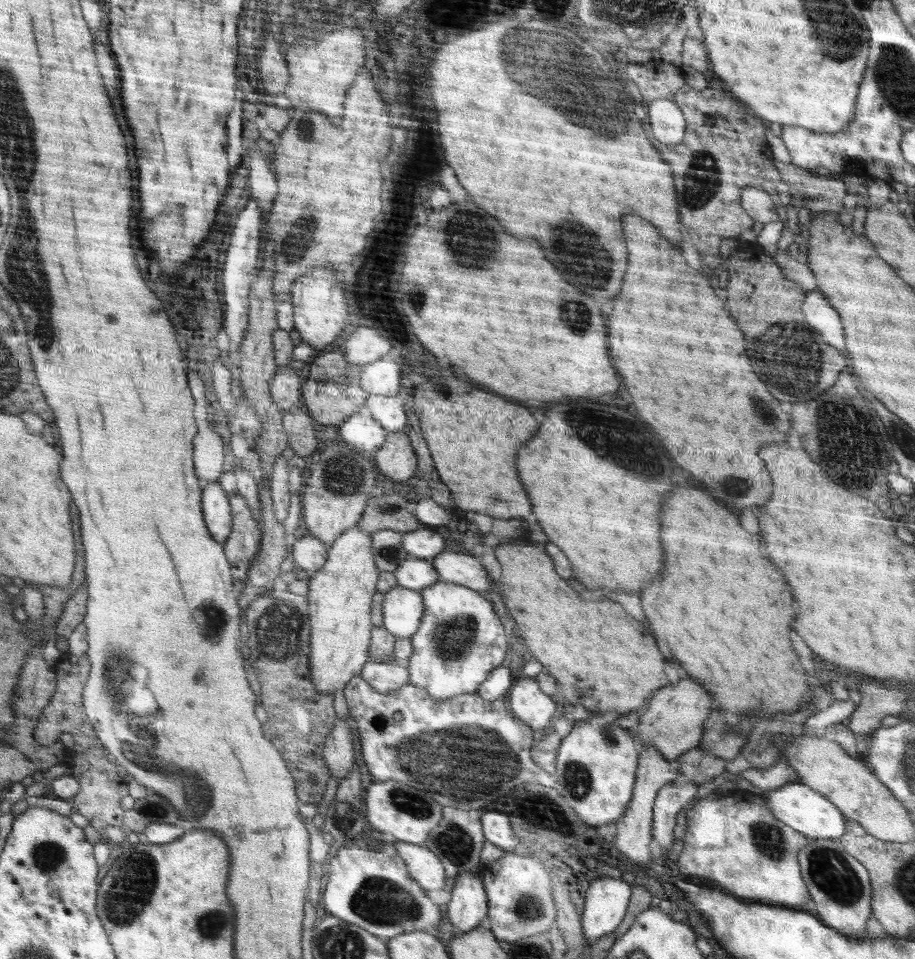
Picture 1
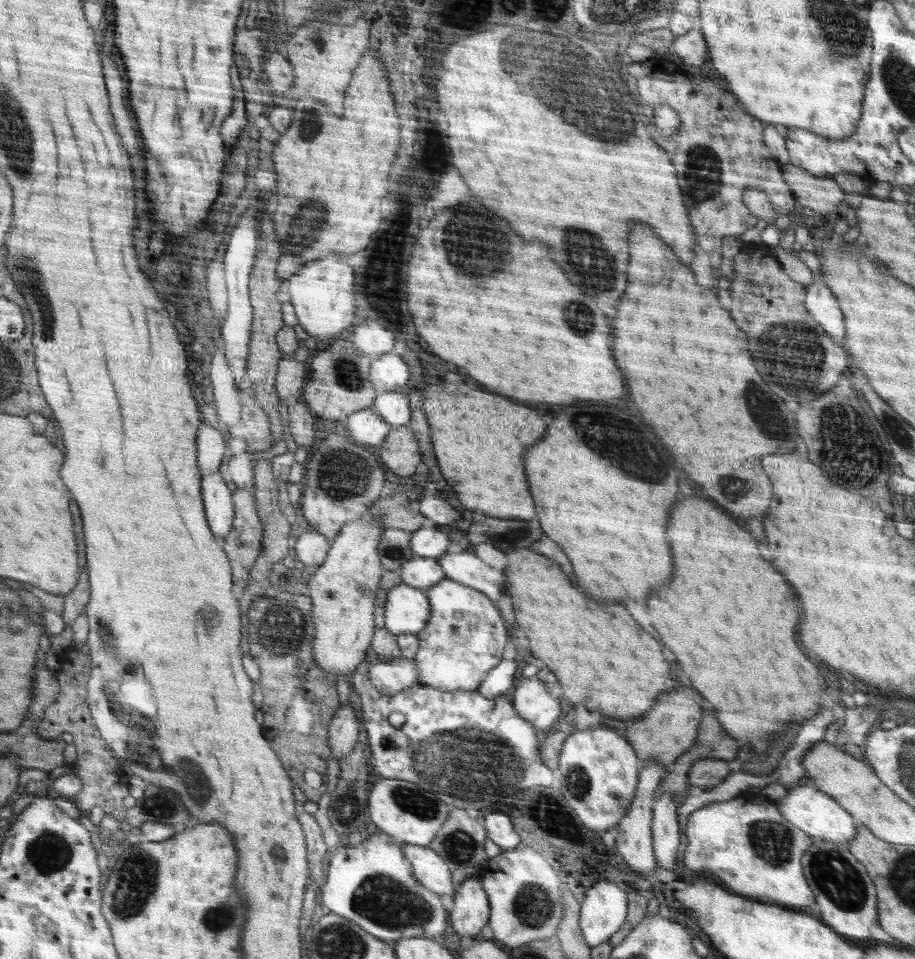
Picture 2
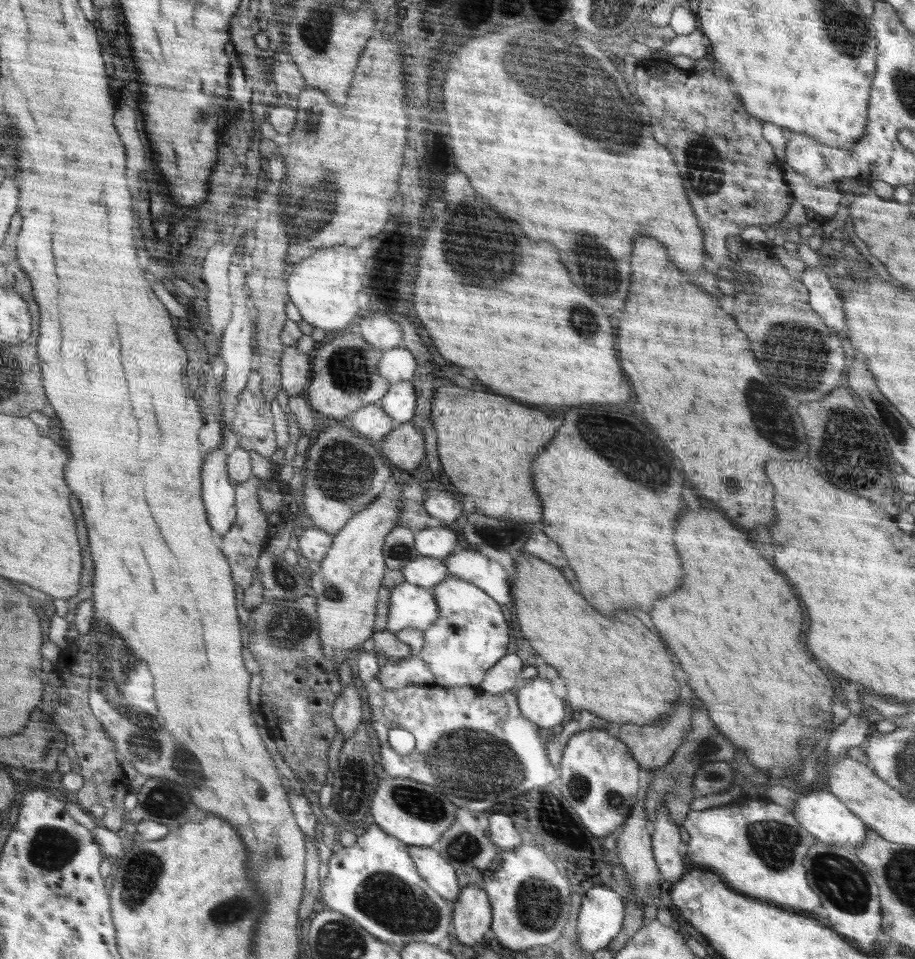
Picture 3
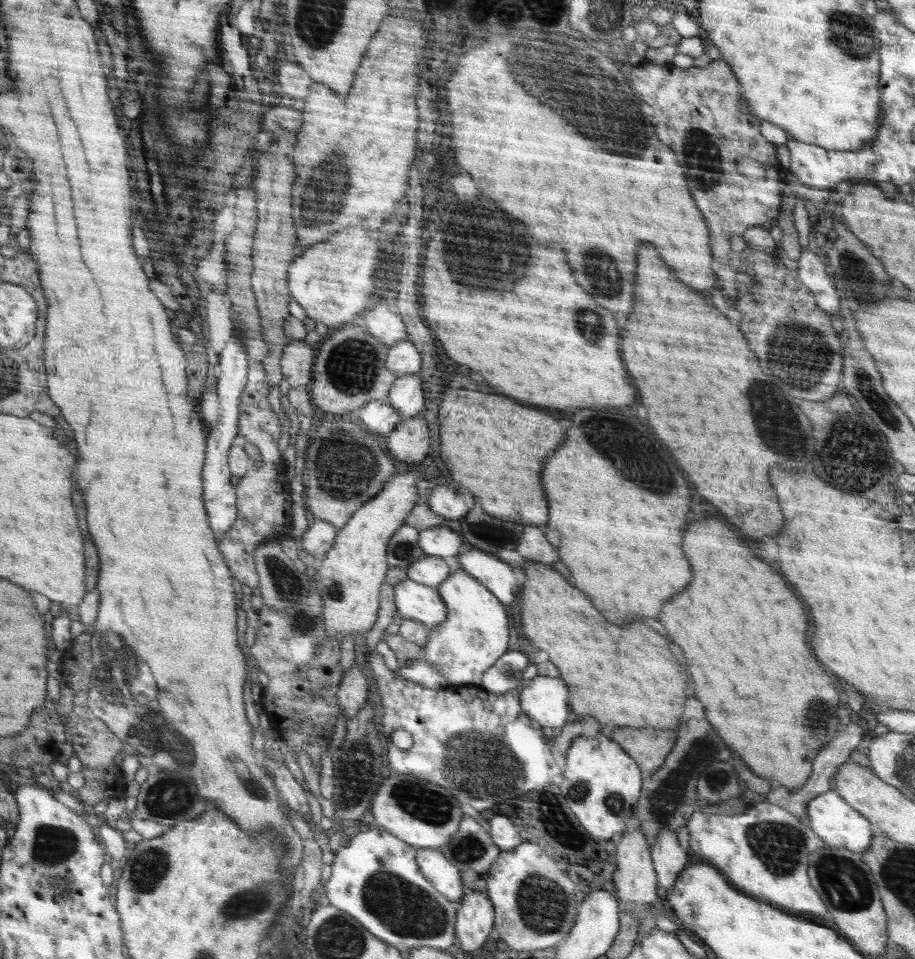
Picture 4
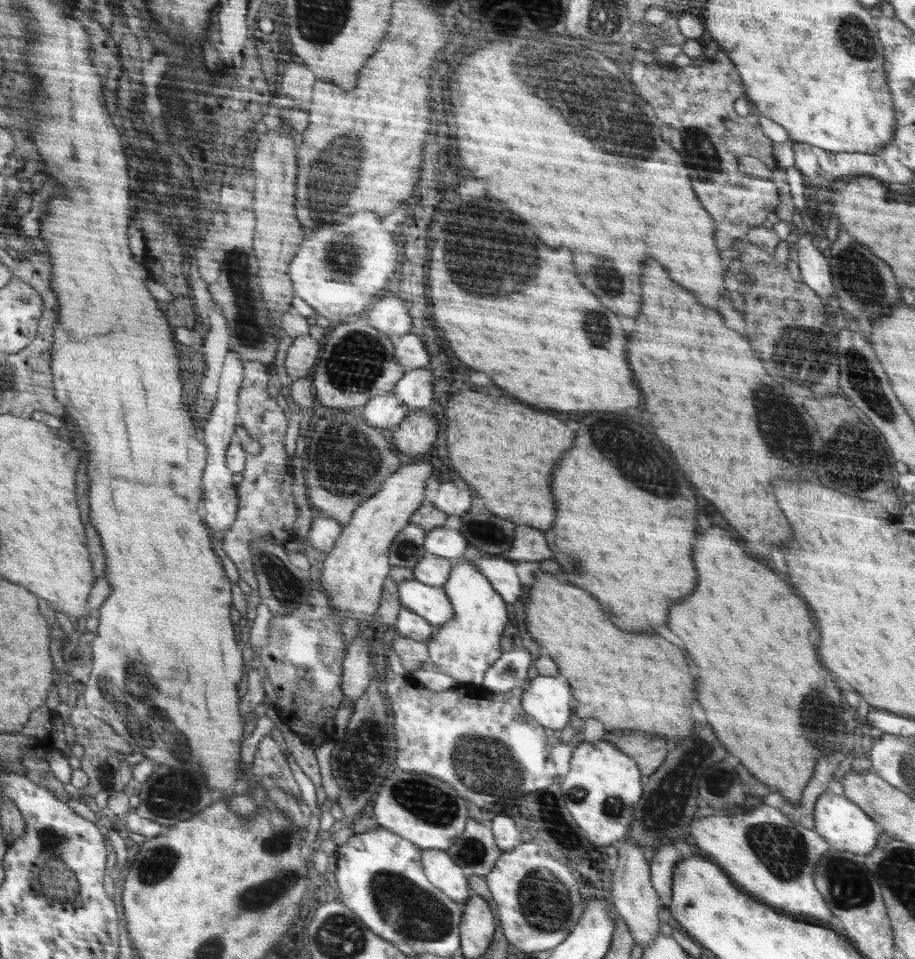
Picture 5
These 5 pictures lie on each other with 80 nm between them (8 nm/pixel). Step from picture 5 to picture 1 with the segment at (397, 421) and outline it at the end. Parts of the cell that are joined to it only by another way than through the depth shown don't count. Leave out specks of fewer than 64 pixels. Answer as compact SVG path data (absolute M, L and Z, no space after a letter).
M363 412L347 418L339 428L342 442L364 452L376 452L385 443L388 434L380 423Z

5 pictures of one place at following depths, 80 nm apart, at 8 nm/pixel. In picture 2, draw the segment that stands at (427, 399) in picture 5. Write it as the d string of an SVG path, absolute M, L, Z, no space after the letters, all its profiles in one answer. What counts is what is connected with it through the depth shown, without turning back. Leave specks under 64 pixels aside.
M402 390L380 392L372 408L389 423L392 429L405 426L410 421L410 404Z

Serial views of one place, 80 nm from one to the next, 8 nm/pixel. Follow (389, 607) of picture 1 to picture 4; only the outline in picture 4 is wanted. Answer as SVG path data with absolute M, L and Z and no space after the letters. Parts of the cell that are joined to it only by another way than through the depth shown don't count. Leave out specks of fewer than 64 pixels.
M406 579L394 588L396 618L383 632L384 637L397 634L402 618L417 620L428 627L442 623L448 616L448 607L436 587Z

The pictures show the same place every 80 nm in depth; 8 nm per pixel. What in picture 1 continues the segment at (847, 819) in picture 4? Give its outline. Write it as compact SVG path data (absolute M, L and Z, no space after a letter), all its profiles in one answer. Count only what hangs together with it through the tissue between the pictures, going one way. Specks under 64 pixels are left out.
M800 782L786 783L779 788L764 793L768 810L784 824L812 839L838 839L846 832L844 816L834 804L822 794Z

